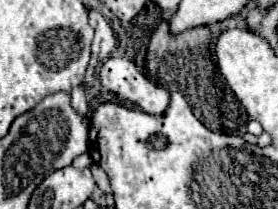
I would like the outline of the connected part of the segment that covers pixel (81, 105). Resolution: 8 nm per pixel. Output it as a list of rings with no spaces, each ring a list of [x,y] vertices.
[[[78,86],[76,90],[72,90],[72,108],[84,118],[86,124],[90,124],[90,118],[88,118],[88,104],[86,104],[86,94],[82,90],[82,86]]]

